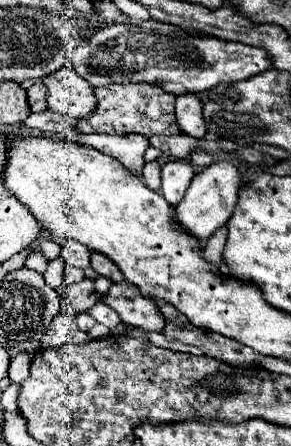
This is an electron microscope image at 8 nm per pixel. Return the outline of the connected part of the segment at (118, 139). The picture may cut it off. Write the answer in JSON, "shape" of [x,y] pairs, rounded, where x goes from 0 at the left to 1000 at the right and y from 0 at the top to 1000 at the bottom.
{"shape":[[[247,298],[241,307],[227,303],[234,316],[247,321],[282,321],[282,325],[309,325],[330,330],[337,339],[405,357],[419,370],[433,370],[454,388],[481,392],[488,374],[495,374],[495,339],[515,330],[509,307],[495,303],[282,303],[282,298]]]}

